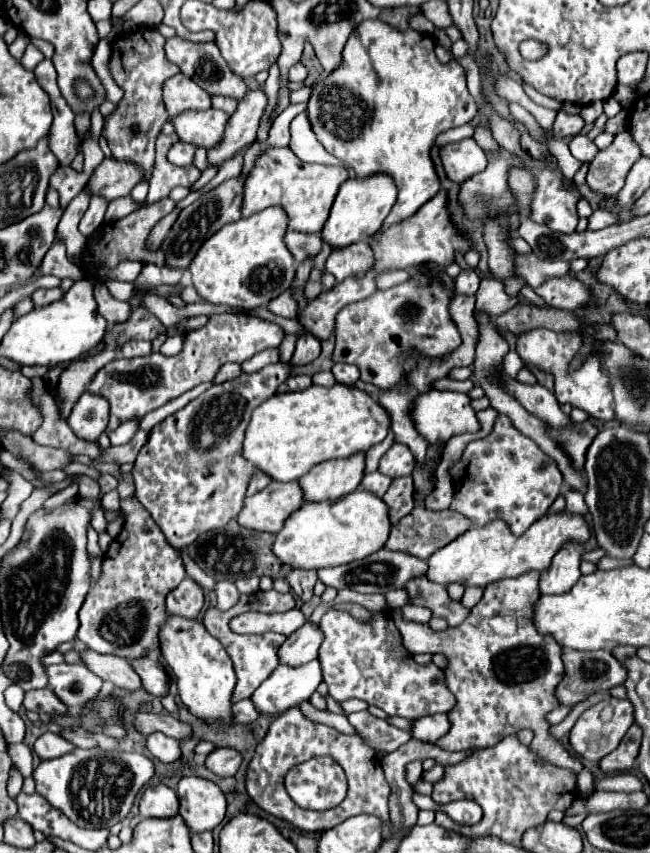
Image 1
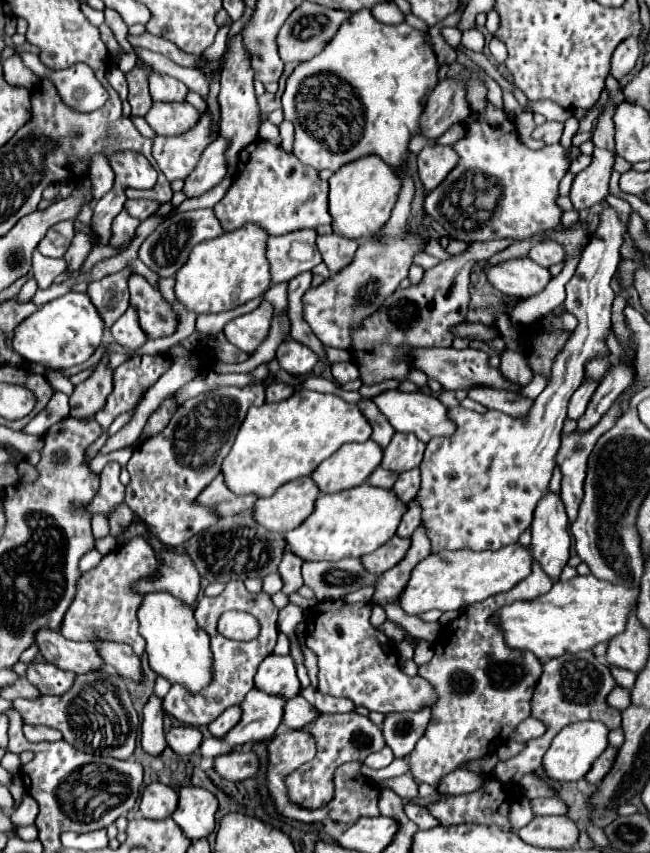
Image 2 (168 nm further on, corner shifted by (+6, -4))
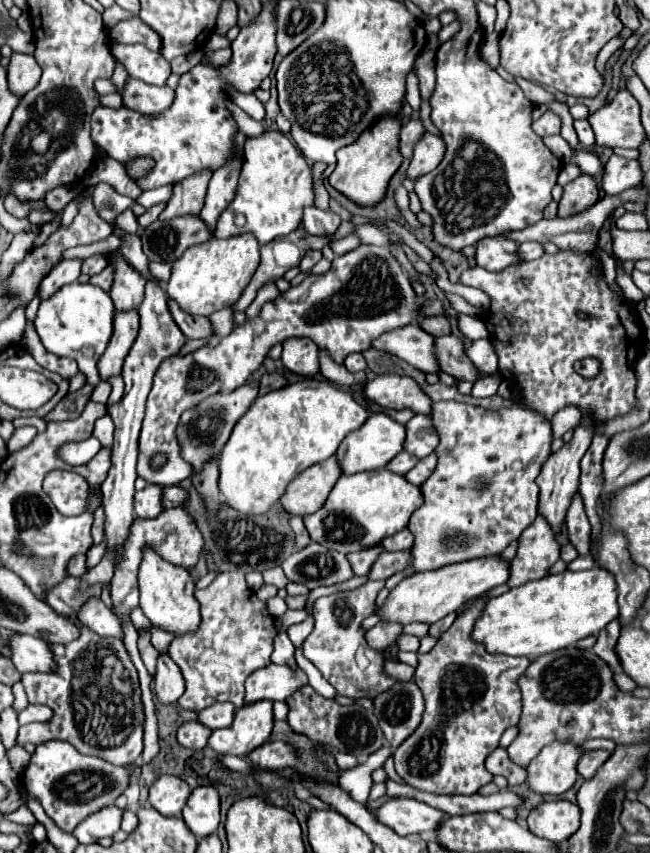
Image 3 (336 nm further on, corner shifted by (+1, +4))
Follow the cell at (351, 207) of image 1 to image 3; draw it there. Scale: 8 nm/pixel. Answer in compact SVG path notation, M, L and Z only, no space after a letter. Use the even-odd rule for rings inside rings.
M400 115L380 117L372 127L362 131L362 135L350 145L338 151L338 163L334 173L330 175L332 187L342 191L346 197L360 205L376 205L384 199L390 177L400 167L400 151L398 151L398 135L402 129Z

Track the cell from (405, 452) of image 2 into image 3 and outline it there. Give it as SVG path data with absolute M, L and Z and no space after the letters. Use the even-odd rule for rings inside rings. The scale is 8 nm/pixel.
M414 415L406 423L406 445L404 449L416 457L428 457L438 445L438 433L428 415Z

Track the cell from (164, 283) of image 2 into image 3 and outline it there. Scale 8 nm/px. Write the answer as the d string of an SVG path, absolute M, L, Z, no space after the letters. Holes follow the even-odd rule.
M150 263L150 267L148 267L148 271L154 275L154 277L158 277L160 281L168 281L168 275L170 275L170 265L164 265L164 263Z

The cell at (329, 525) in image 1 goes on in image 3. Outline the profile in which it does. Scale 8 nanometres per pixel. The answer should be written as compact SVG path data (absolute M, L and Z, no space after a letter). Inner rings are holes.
M384 467L354 475L342 475L336 481L326 503L316 513L304 517L304 523L312 541L348 555L352 551L376 547L388 535L402 531L408 525L410 515L420 507L420 503L420 487L406 481L404 475L396 475Z

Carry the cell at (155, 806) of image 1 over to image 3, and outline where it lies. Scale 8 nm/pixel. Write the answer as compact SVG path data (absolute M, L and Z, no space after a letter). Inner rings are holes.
M162 775L150 787L150 805L166 817L180 815L188 797L190 797L188 783L174 775Z

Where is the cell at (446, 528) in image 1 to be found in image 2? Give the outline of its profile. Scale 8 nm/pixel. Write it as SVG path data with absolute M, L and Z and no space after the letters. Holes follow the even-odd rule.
M391 537L385 545L381 545L377 551L369 553L363 557L363 565L371 571L387 571L391 567L395 567L409 551L411 547L411 539L409 537Z

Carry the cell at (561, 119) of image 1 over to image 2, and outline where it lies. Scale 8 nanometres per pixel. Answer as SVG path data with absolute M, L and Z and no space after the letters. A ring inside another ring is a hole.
M545 121L541 127L535 127L535 131L531 133L533 139L541 139L547 145L559 143L561 135L563 135L563 123L559 121Z

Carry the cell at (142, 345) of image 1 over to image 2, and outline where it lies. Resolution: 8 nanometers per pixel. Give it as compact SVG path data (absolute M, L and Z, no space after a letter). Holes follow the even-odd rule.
M129 307L119 319L117 323L111 327L111 335L113 339L123 345L123 347L129 347L131 351L137 351L139 347L145 345L147 341L147 335L141 331L139 327L139 321L137 321L137 313L133 307Z

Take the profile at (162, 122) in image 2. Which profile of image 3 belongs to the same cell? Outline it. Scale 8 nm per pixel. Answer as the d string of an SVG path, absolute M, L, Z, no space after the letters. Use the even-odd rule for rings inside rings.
M128 77L124 87L120 89L120 95L124 107L132 107L134 111L154 115L154 111L164 111L164 107L172 103L174 91L170 87L156 87L142 83L140 79Z

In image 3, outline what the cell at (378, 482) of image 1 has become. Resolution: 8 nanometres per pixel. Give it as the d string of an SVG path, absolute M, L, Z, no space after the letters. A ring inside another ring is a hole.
M402 451L386 465L386 469L390 469L392 473L398 473L398 475L406 475L416 463L418 463L418 457L410 455L408 451Z

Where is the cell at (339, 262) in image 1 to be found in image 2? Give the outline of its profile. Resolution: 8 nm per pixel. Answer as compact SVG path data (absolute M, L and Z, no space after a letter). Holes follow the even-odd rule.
M331 233L331 235L317 235L317 247L319 247L319 253L321 253L327 269L331 273L337 273L351 263L351 259L355 257L355 251L359 247L359 241L343 239L343 237Z

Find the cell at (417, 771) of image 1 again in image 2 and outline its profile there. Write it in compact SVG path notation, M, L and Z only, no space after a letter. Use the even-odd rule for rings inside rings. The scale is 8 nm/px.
M395 758L390 765L379 770L369 769L364 763L361 765L361 773L363 773L363 776L371 781L375 781L376 783L384 779L401 776L409 772L409 764L402 758Z

